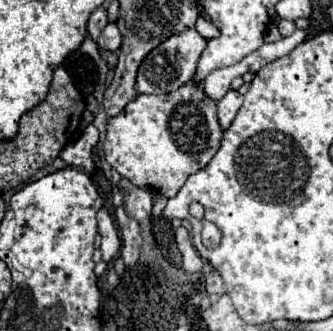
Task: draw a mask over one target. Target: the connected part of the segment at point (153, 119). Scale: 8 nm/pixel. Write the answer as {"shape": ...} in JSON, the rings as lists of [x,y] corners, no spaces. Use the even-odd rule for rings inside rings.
{"shape":[[[194,81],[182,85],[174,93],[166,95],[138,95],[136,101],[128,103],[126,109],[108,121],[108,133],[104,141],[106,161],[126,179],[138,187],[150,187],[162,195],[176,197],[192,173],[198,173],[210,163],[210,159],[220,149],[220,123],[216,117],[216,101],[210,99]]]}

